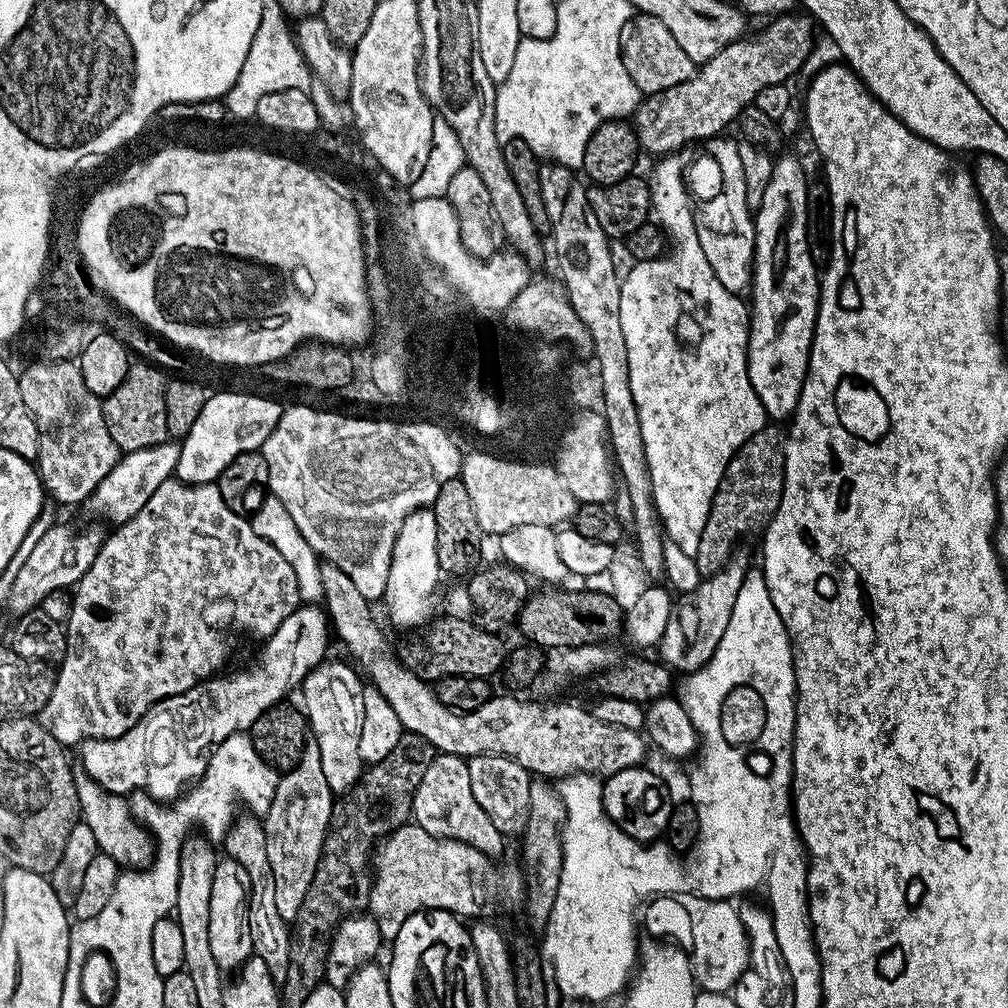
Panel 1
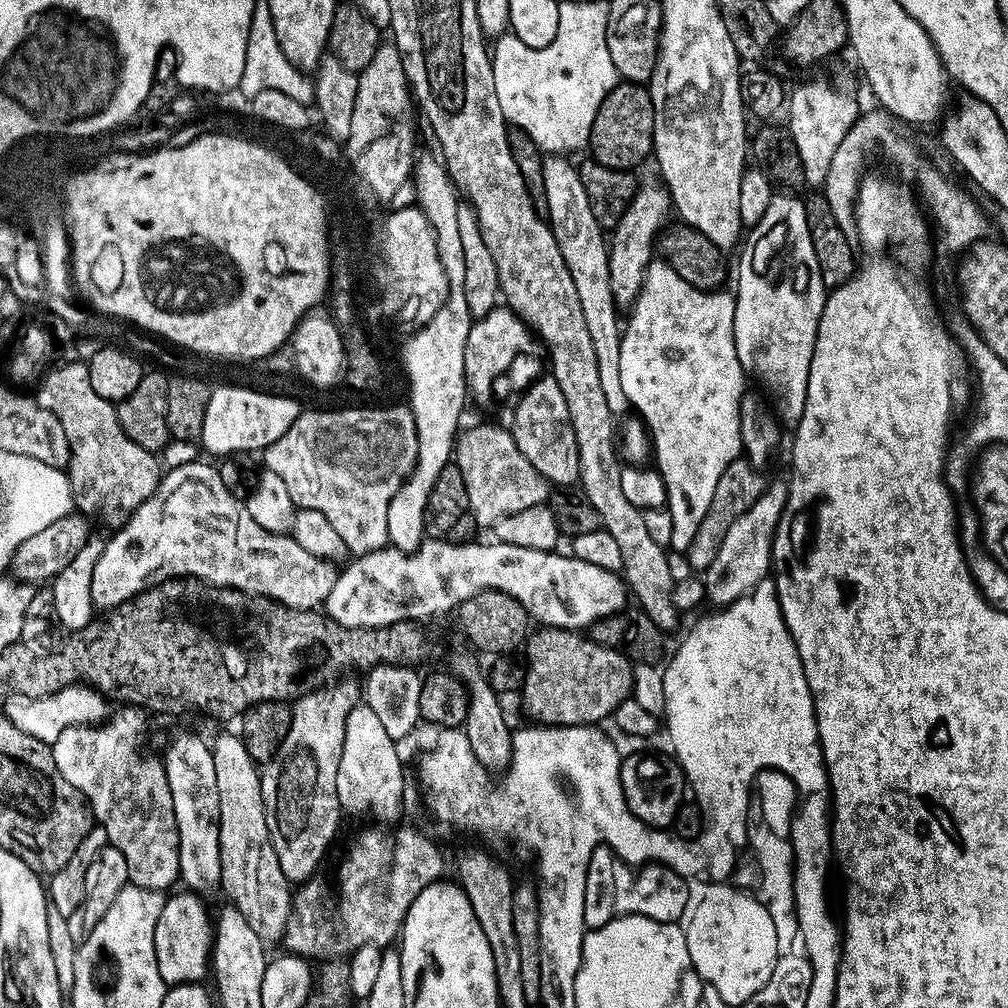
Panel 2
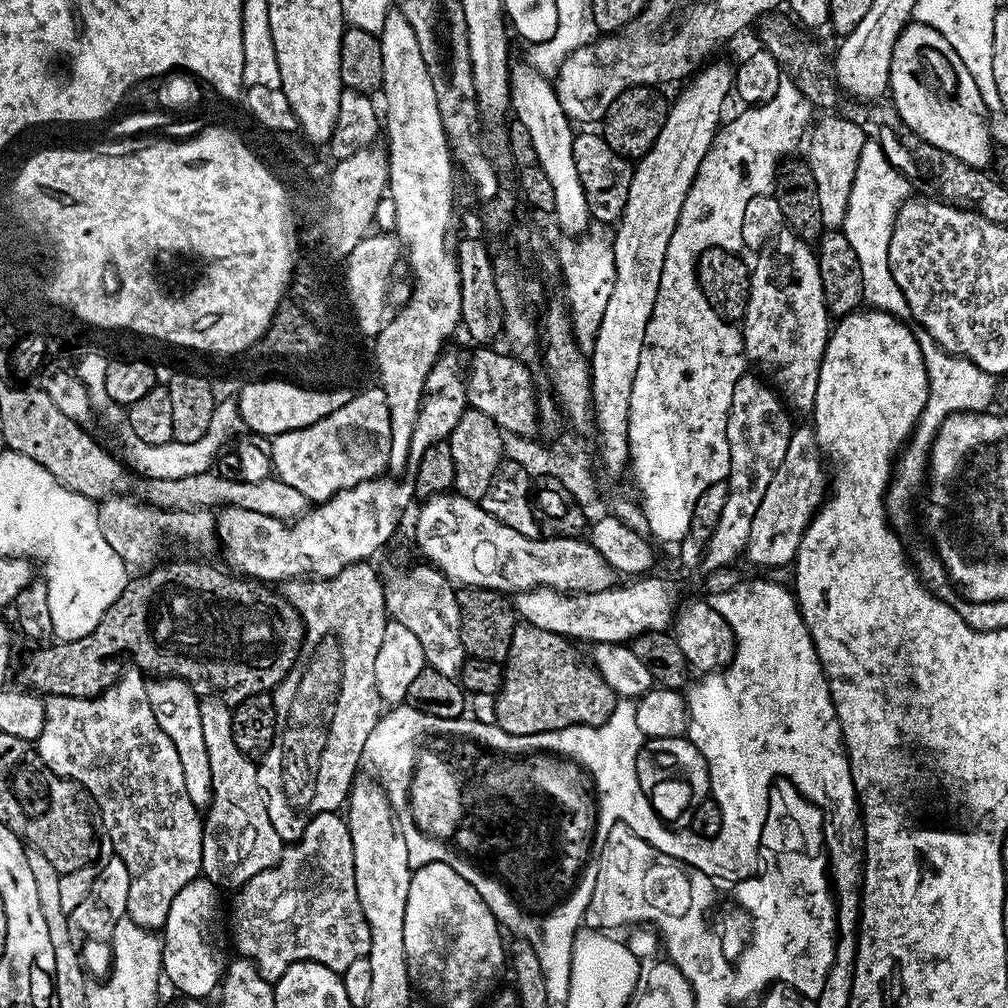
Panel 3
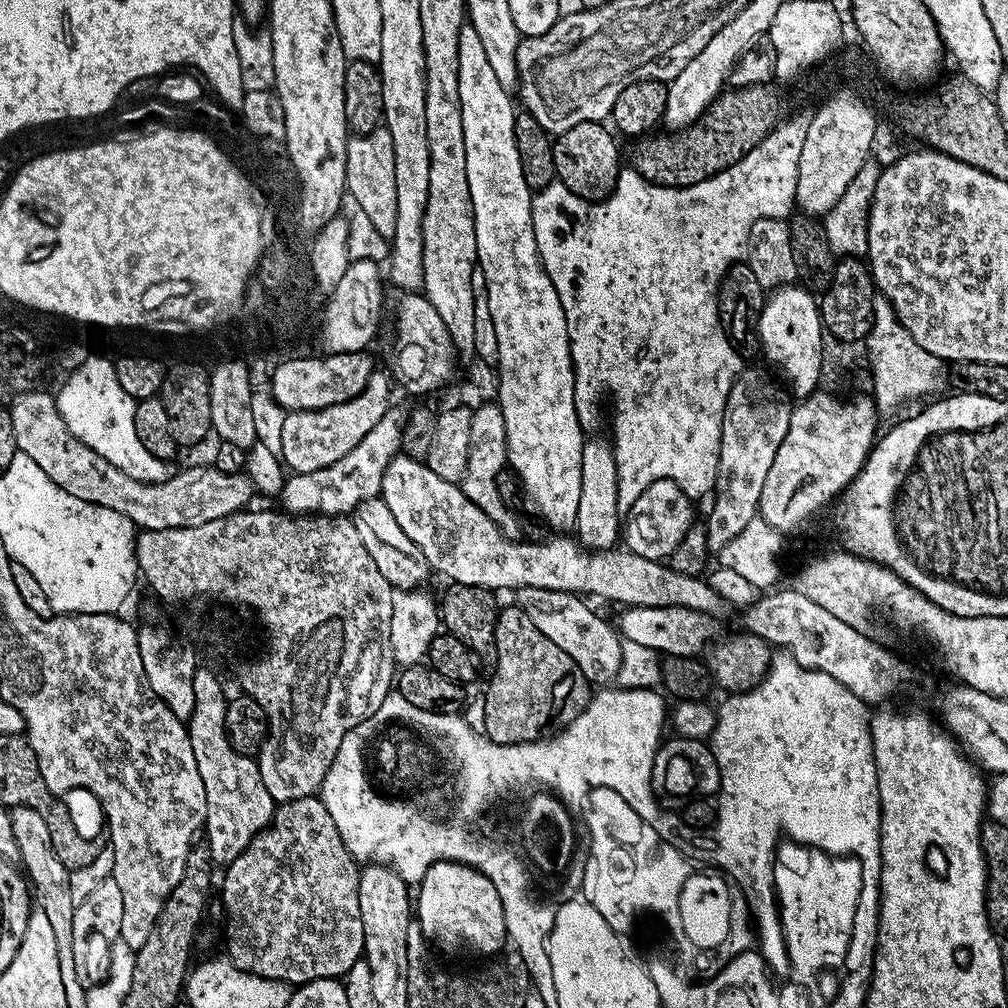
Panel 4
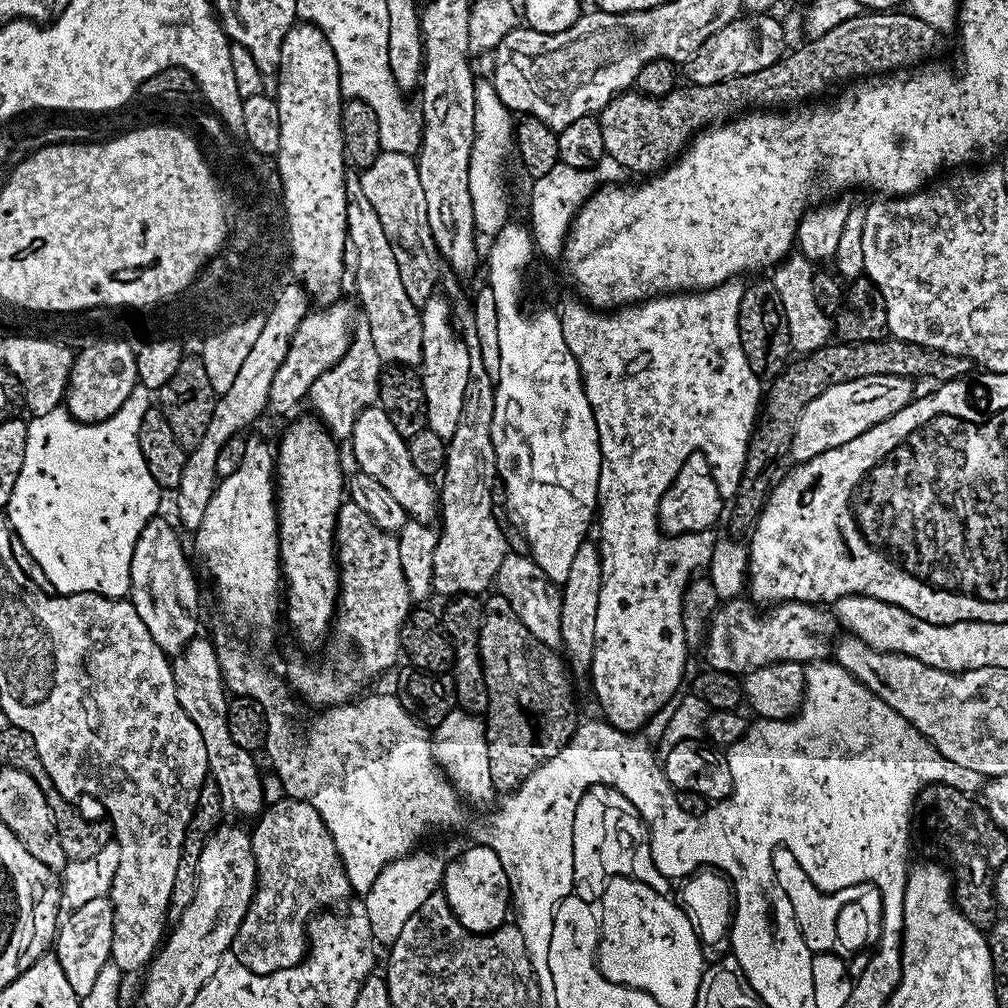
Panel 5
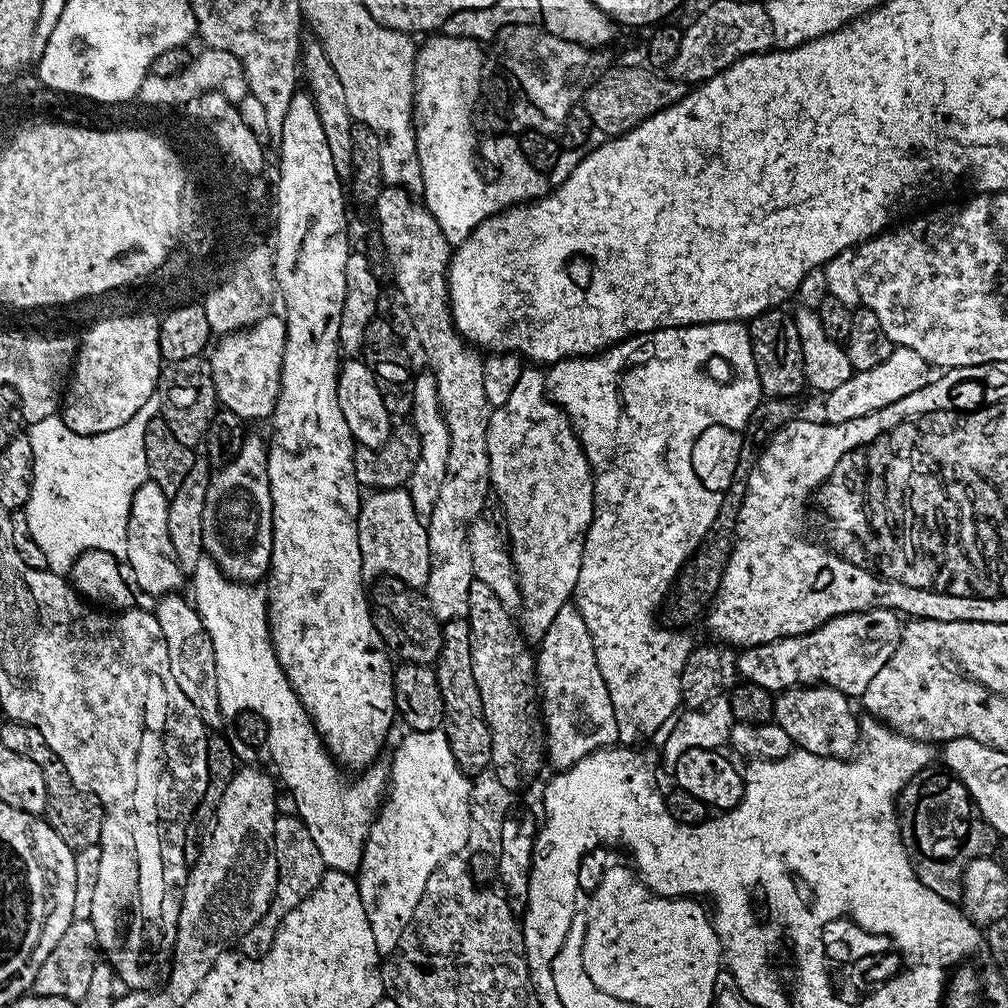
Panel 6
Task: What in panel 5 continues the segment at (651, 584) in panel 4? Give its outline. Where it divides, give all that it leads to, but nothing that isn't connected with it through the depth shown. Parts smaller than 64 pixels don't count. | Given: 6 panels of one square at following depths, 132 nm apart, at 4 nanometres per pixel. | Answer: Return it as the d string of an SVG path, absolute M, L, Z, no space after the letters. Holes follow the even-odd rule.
M373 406L362 410L358 414L358 422L354 422L354 430L350 437L352 443L352 456L356 459L355 467L361 472L370 474L370 477L382 482L390 490L391 497L402 506L407 515L415 520L431 521L432 515L438 512L438 488L432 485L433 481L422 475L410 462L408 441L394 430L390 418L383 408Z

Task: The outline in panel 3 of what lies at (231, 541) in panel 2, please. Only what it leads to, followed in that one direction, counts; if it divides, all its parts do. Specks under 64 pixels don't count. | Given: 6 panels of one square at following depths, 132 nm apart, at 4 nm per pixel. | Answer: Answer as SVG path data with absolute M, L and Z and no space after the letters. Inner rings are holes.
M389 478L367 480L353 488L347 488L328 500L309 507L303 516L291 523L266 514L258 514L245 508L225 507L216 516L216 535L223 546L231 567L245 577L261 582L287 582L293 578L323 578L336 576L346 566L367 561L392 535L400 524L400 499L404 492Z

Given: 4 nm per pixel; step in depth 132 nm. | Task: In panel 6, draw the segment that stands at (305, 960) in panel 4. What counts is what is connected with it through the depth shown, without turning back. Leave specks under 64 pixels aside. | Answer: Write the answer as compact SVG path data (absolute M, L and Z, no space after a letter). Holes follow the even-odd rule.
M277 815L274 822L274 842L272 843L274 858L278 866L276 889L272 901L268 904L266 914L246 935L240 939L239 951L255 960L266 955L276 941L276 932L282 926L286 914L294 910L310 893L319 886L320 879L325 874L322 854L318 854L318 846L314 846L314 838L310 838L310 830L300 817L293 815Z

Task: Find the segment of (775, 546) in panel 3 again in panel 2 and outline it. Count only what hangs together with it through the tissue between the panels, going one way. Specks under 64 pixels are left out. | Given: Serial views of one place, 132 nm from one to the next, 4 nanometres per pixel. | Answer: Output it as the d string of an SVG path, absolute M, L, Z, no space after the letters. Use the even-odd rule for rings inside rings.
M769 483L758 502L754 502L754 506L750 506L750 510L743 512L738 522L733 522L730 530L726 530L726 538L722 538L722 546L718 546L714 562L710 562L708 569L702 573L708 604L716 604L717 609L727 608L769 575L772 566L772 539L787 501L787 483Z

